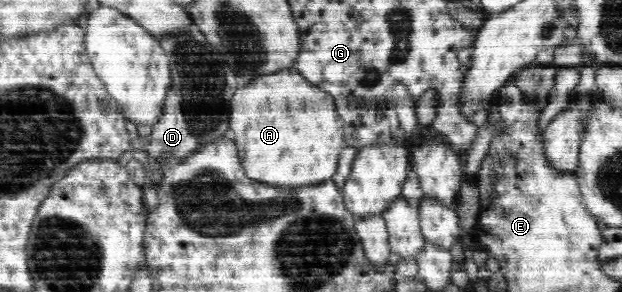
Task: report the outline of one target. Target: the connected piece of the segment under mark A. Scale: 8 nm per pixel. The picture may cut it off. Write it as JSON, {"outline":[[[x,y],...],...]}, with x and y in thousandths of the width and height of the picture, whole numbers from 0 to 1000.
{"outline":[[[474,236],[453,240],[447,243],[447,250],[412,264],[412,271],[405,271],[405,284],[402,284],[402,277],[397,277],[395,284],[399,284],[395,298],[384,298],[379,318],[376,318],[368,373],[368,462],[375,486],[383,497],[383,524],[386,524],[384,545],[389,572],[392,572],[391,582],[395,599],[399,599],[402,613],[424,620],[424,627],[434,627],[434,634],[444,634],[444,640],[481,644],[486,637],[505,637],[505,627],[511,634],[511,627],[531,616],[531,606],[540,596],[548,517],[556,500],[553,483],[551,414],[547,390],[540,380],[537,339],[514,298],[505,295],[502,284],[492,277],[492,267]]]}

